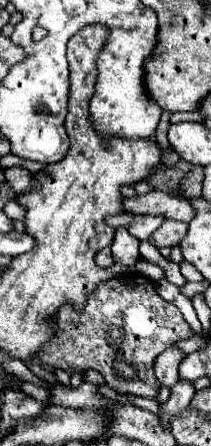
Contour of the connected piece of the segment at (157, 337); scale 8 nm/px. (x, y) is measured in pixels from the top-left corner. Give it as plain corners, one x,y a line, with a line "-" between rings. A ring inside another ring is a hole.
126,272
98,284
96,290
88,294
84,308
78,312
64,304
54,324
54,338
42,344
38,352
40,364
60,368
70,374
92,368
100,372
108,386
116,392
144,398
154,398
160,390
160,382
152,370
158,354
174,346
174,342
192,336
182,312
155,291
150,296
148,278
134,272

